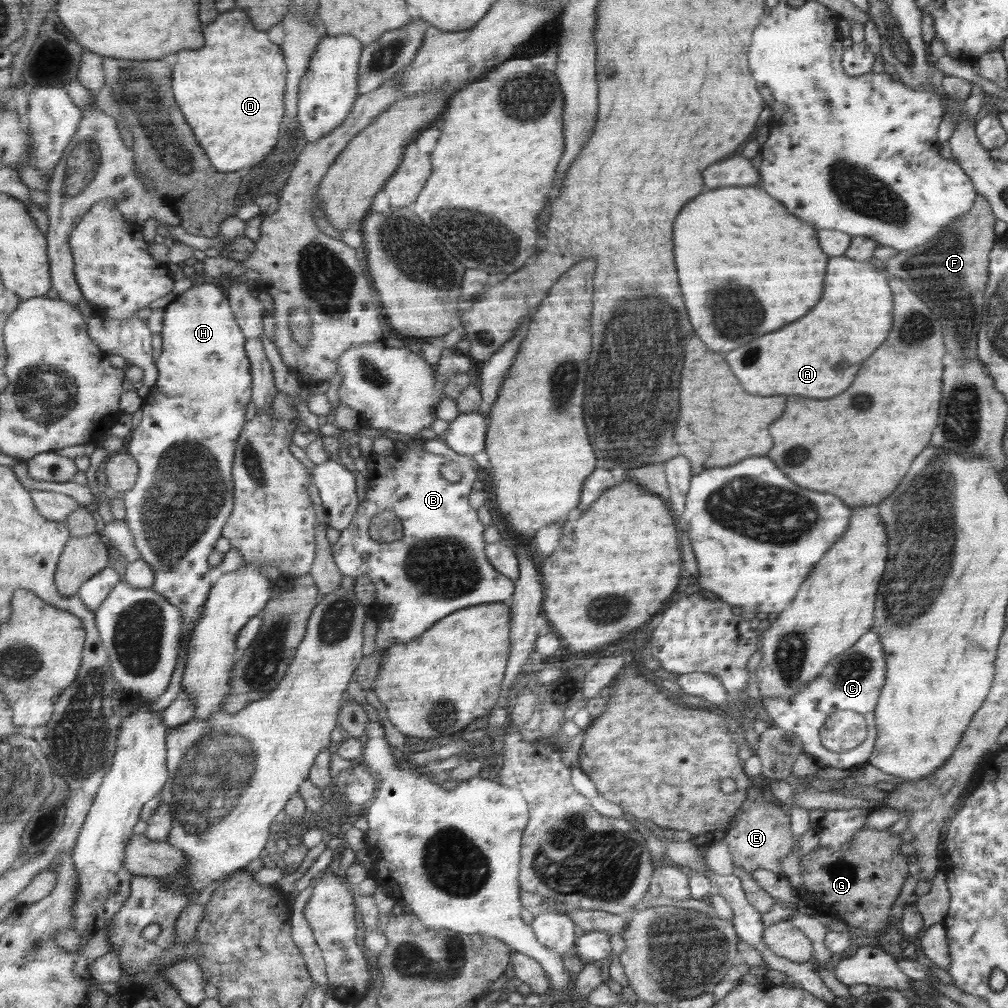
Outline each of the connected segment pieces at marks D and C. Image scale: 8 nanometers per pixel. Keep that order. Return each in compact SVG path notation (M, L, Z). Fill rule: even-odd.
M239 8L222 14L212 26L205 28L208 44L202 50L188 50L178 54L178 66L174 68L174 90L178 104L182 106L188 122L194 126L202 146L220 172L238 172L244 166L256 166L278 142L280 122L284 116L284 88L286 65L282 50L266 38L266 31L254 27L254 23Z
M868 632L856 648L850 648L848 652L836 656L832 664L824 670L824 676L812 680L812 684L804 686L798 696L792 698L766 698L762 700L764 712L769 716L771 726L783 728L792 732L802 741L802 751L816 759L819 767L831 767L838 771L852 770L856 764L864 764L871 758L875 750L875 738L878 730L875 728L875 708L878 706L879 696L887 680L887 656L883 652L883 646L878 640L876 632ZM839 710L855 710L864 715L867 724L867 737L862 744L844 753L836 753L825 748L821 743L819 730L825 720Z

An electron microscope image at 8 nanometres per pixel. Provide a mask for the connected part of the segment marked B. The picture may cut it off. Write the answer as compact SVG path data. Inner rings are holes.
M410 443L397 444L392 454L388 457L378 456L372 452L367 458L366 465L366 470L368 471L368 478L366 478L366 499L360 503L359 508L357 507L353 522L349 524L349 528L341 531L338 541L331 544L333 559L338 565L340 572L343 575L354 578L362 576L363 574L370 576L370 580L372 580L376 586L376 600L373 603L376 604L376 606L380 606L380 610L386 608L386 616L382 616L382 620L378 623L376 632L375 650L378 650L378 652L384 652L386 649L390 648L390 646L398 644L398 642L408 642L408 640L412 640L412 638L418 638L418 636L424 634L434 622L438 622L440 618L452 614L454 610L486 603L506 603L510 601L511 596L515 592L515 581L500 574L500 572L498 572L491 564L488 564L488 559L485 555L486 542L482 540L484 523L479 519L479 516L476 516L476 510L470 510L470 506L468 506L468 502L466 502L466 500L468 500L468 494L472 492L472 482L477 480L476 472L472 472L472 470L464 471L456 482L450 482L449 480L442 478L442 473L440 472L442 466L446 464L446 461L447 458L445 456L430 454L427 451L423 451L420 447L410 447ZM382 511L395 512L398 515L398 518L401 518L404 535L399 541L395 541L394 543L379 543L378 541L372 540L372 537L369 535L369 524L371 523L372 517ZM364 553L370 554L370 557L366 562L362 561L362 554Z

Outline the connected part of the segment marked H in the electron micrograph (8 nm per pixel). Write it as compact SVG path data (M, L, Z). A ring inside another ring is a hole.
M202 284L195 285L188 289L185 293L177 296L174 301L169 304L164 312L164 327L161 332L163 336L163 353L157 360L160 368L159 381L151 387L150 393L144 398L143 421L139 427L133 430L130 437L128 452L132 453L141 464L141 475L136 486L132 490L125 492L125 504L127 507L127 521L130 523L131 529L135 534L136 546L143 554L143 559L155 568L157 576L153 588L156 592L160 592L164 596L168 596L178 608L184 613L184 638L188 638L190 642L192 635L196 631L196 627L200 625L202 617L204 617L205 606L211 596L213 587L212 576L210 570L213 566L210 564L210 557L216 551L216 544L222 538L228 521L235 512L236 493L235 489L235 460L238 451L240 430L244 424L244 412L246 412L246 404L250 402L250 396L254 395L254 376L250 374L250 359L246 351L247 337L244 336L243 329L240 328L235 308L232 306L229 297L226 297L224 290L220 290L219 284Z

